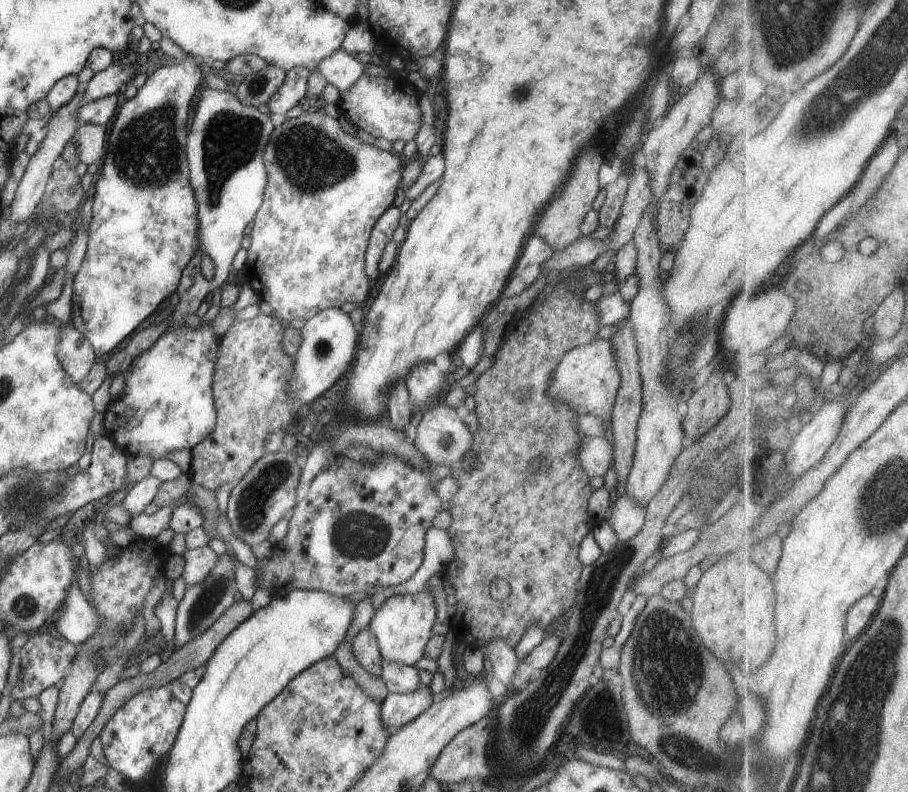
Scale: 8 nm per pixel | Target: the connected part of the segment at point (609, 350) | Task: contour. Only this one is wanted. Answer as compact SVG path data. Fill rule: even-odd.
M606 339L594 340L581 347L569 350L555 368L547 388L555 401L560 401L579 415L592 415L602 422L610 422L613 406L622 377L611 342Z

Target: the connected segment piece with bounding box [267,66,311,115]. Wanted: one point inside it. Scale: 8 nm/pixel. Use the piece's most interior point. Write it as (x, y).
(294, 88)

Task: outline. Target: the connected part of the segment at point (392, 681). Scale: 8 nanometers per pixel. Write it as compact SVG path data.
M383 658L381 677L390 693L407 693L422 687L418 669L412 665L395 663Z

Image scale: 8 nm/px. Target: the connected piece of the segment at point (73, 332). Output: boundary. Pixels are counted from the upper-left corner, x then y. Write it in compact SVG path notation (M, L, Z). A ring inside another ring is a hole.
M61 324L59 335L57 357L60 364L75 383L83 381L97 357L93 346L74 327L66 324Z

